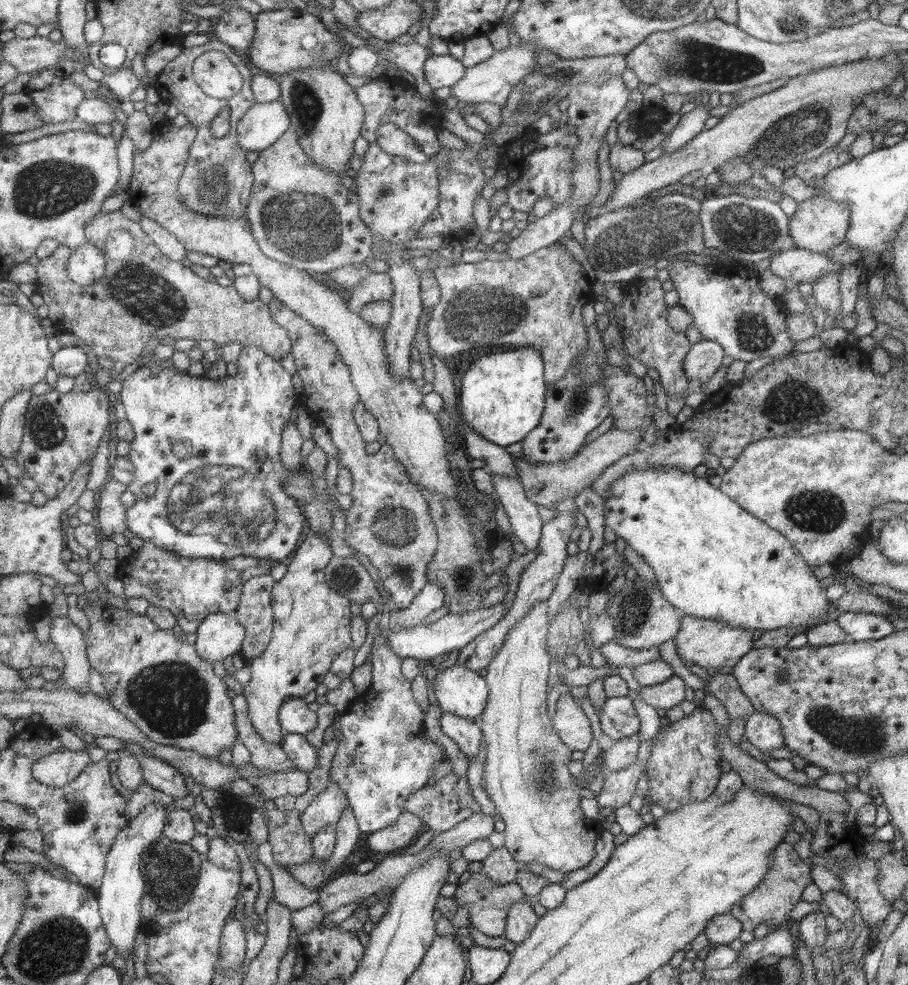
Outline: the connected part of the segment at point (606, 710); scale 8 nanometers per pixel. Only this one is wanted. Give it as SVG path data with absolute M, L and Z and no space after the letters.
M631 695L607 698L599 715L601 729L614 741L628 738L640 730L640 718Z

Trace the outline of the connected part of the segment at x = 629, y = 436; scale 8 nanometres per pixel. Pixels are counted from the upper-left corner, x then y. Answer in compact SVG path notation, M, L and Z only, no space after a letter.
M611 428L596 440L590 442L576 458L557 463L543 463L524 460L514 456L514 466L516 467L519 478L523 482L526 495L533 503L552 509L557 502L567 498L567 496L577 496L599 477L604 470L624 456L640 450L644 446L644 431L635 428L634 431L624 431L619 428Z

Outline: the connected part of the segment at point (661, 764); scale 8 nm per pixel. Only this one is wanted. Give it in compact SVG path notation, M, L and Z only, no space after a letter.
M696 707L691 714L656 733L651 757L645 766L648 776L648 793L644 794L646 804L653 801L670 812L712 796L722 775L718 764L723 752L716 744L717 728L715 716L706 708Z

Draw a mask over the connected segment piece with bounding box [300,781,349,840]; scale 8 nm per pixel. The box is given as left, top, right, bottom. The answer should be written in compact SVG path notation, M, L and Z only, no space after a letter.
M336 782L324 790L301 814L302 828L308 838L312 840L314 835L320 834L326 826L337 826L347 809L349 800L343 790Z

